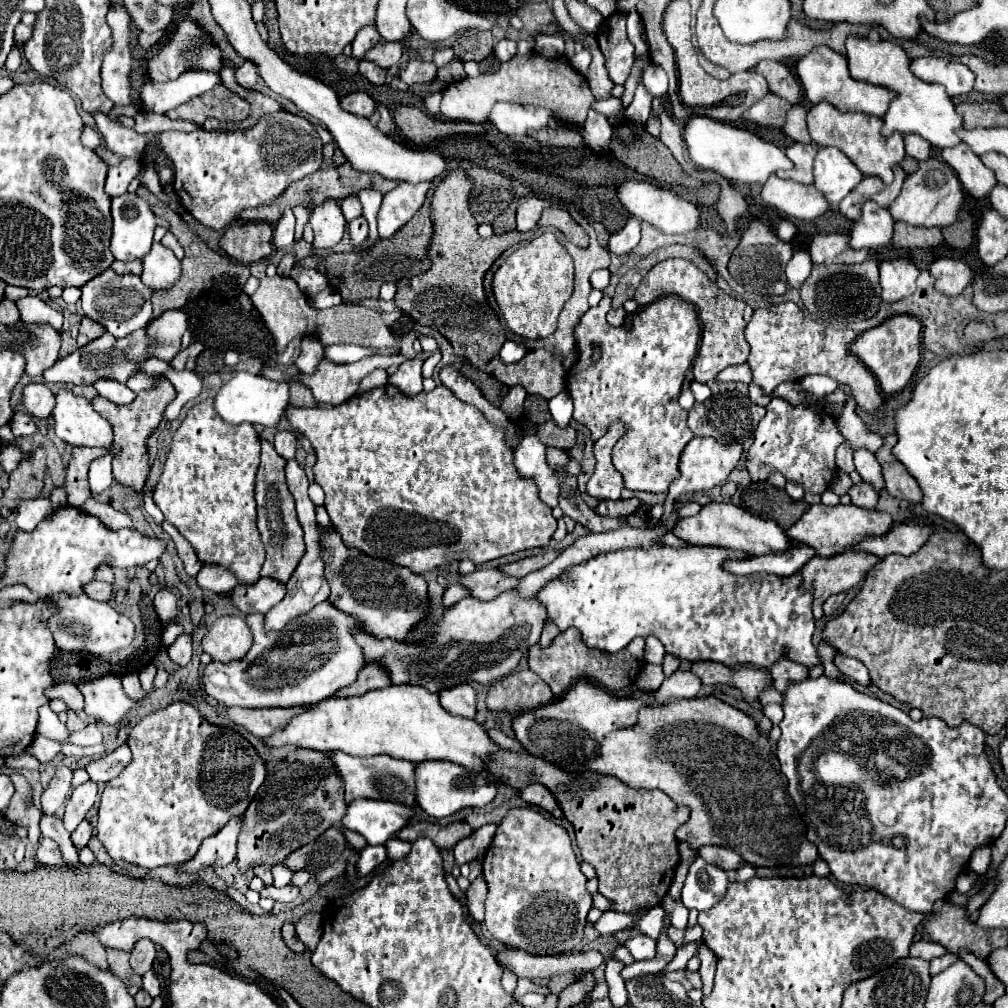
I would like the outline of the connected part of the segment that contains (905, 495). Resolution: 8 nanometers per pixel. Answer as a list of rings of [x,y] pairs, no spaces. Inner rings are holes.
[[[888,434],[888,436],[884,436],[882,448],[876,452],[876,458],[880,460],[880,464],[886,464],[886,490],[888,490],[888,494],[892,494],[896,498],[918,504],[922,500],[920,486],[908,474],[908,470],[892,456],[894,444],[896,444],[896,436]]]

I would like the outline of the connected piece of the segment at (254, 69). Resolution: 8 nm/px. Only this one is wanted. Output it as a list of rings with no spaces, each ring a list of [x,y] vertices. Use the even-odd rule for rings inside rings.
[[[246,60],[238,70],[236,70],[236,80],[240,86],[244,88],[254,88],[256,82],[258,82],[260,74],[258,74],[258,66],[250,60]]]

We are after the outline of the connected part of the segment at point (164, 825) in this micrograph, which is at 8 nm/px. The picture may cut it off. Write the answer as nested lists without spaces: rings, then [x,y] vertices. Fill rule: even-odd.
[[[186,702],[170,704],[142,718],[128,736],[132,750],[130,764],[110,782],[106,782],[98,808],[98,840],[114,860],[124,860],[146,870],[160,866],[178,866],[194,858],[202,842],[216,836],[230,818],[246,812],[256,790],[262,786],[268,766],[256,748],[236,730],[210,724],[194,706]]]

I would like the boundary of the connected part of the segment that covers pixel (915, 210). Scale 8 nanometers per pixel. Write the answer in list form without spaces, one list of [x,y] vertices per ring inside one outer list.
[[[930,158],[926,162],[920,162],[920,168],[914,174],[906,176],[900,196],[888,210],[896,220],[912,226],[948,228],[958,220],[958,212],[962,206],[964,206],[964,192],[960,180],[956,178],[956,174],[948,164]]]

